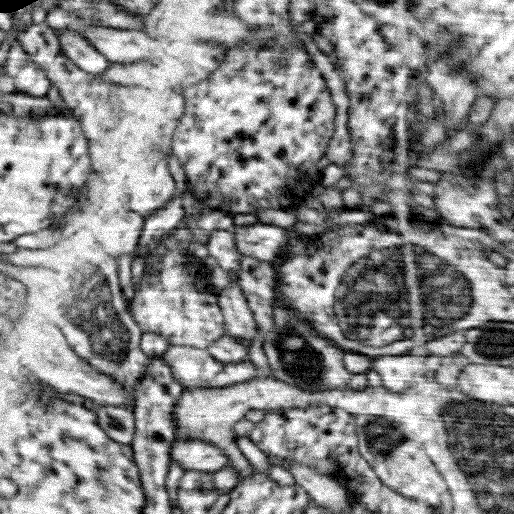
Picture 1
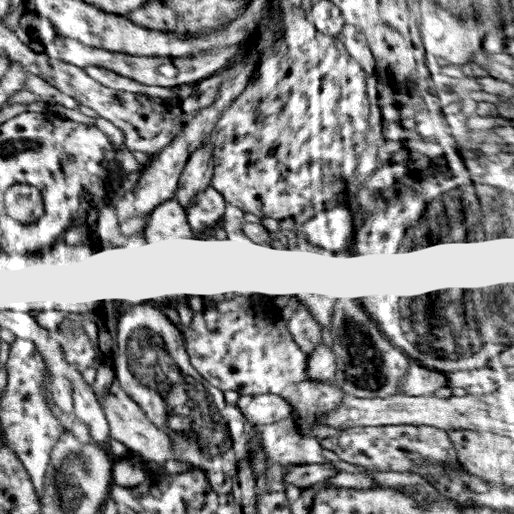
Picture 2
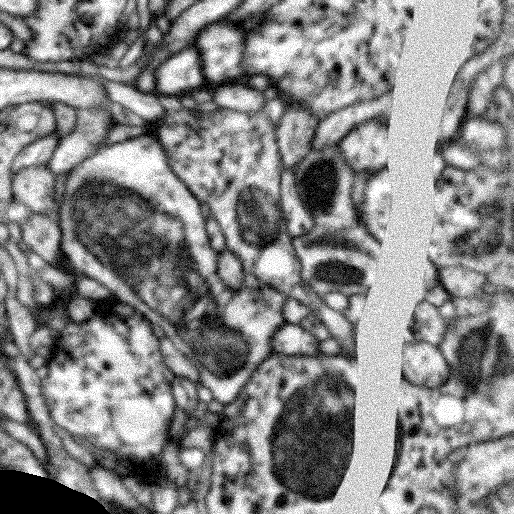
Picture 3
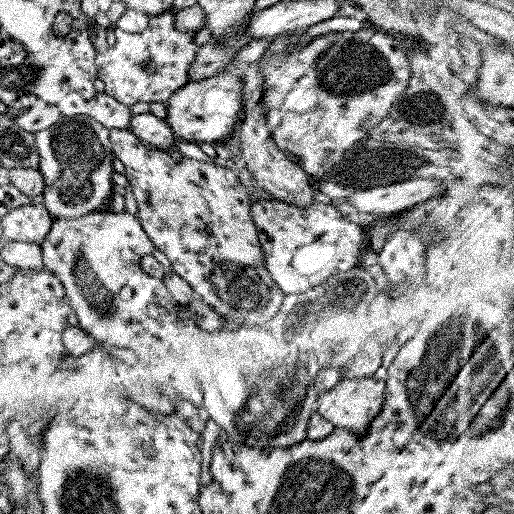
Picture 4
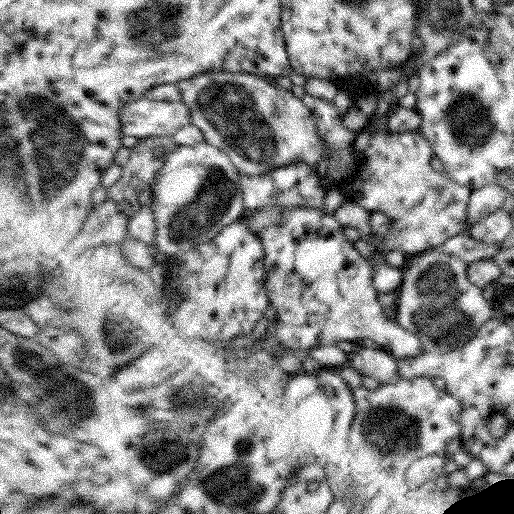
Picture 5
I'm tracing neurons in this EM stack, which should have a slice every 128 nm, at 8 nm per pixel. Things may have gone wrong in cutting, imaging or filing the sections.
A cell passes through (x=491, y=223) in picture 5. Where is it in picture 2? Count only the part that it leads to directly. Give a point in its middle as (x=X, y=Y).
(x=127, y=423)

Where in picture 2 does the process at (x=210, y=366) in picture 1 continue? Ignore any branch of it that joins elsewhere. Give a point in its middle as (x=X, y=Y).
(x=263, y=411)

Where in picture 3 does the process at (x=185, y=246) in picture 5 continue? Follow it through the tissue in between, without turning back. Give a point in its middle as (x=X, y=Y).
(x=334, y=260)

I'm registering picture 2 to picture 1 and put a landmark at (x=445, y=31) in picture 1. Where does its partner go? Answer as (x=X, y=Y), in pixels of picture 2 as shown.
(x=435, y=6)

